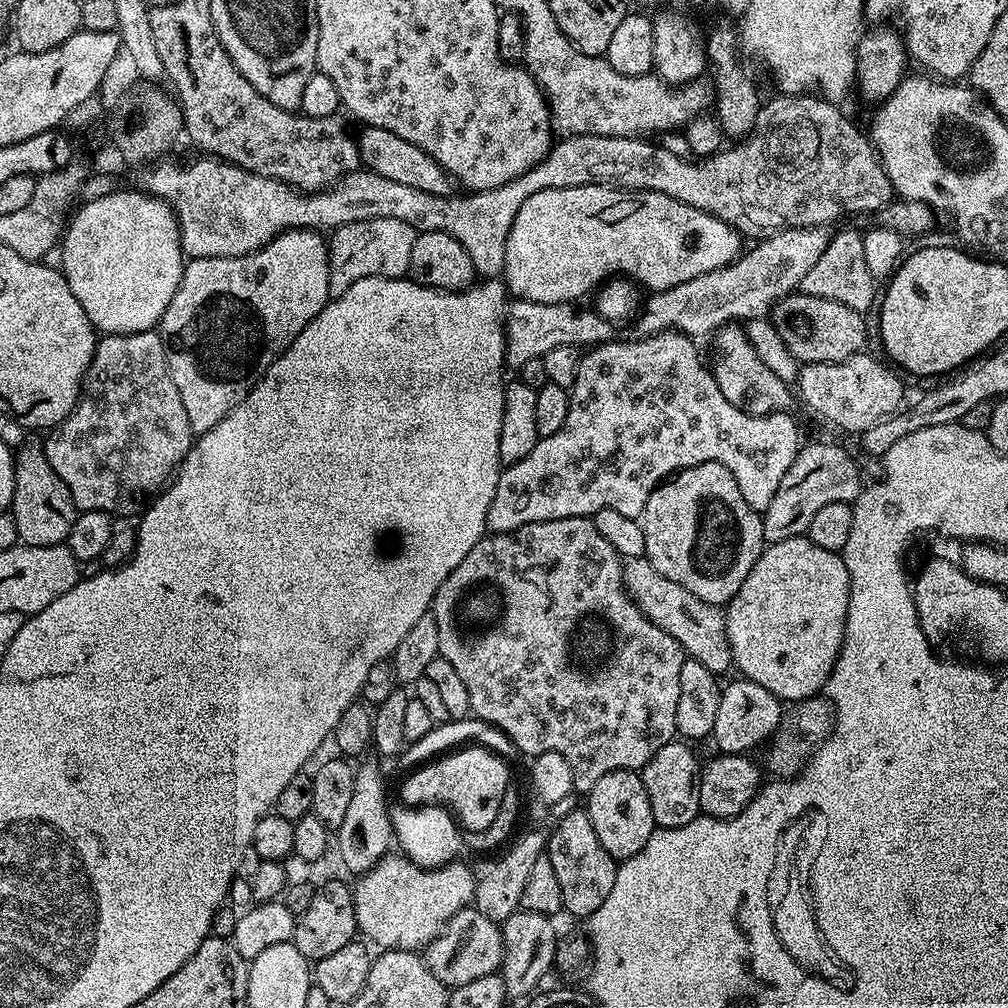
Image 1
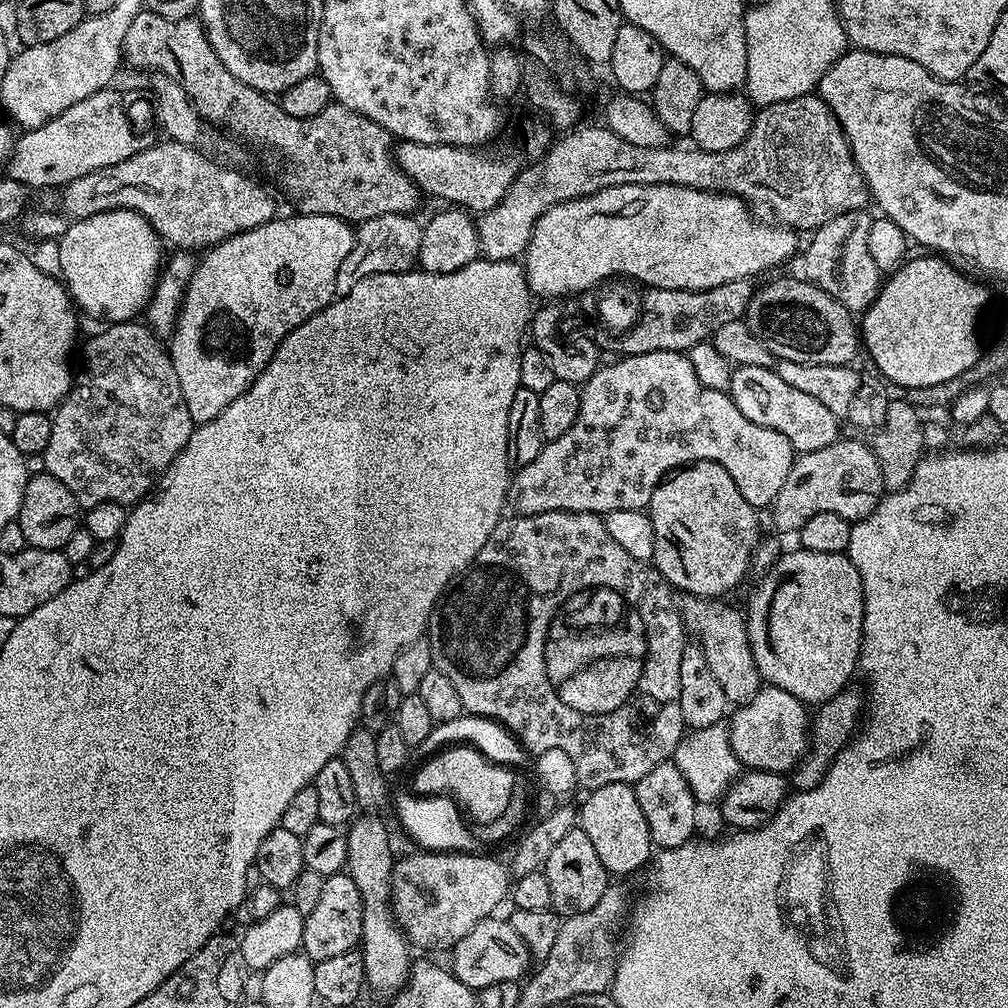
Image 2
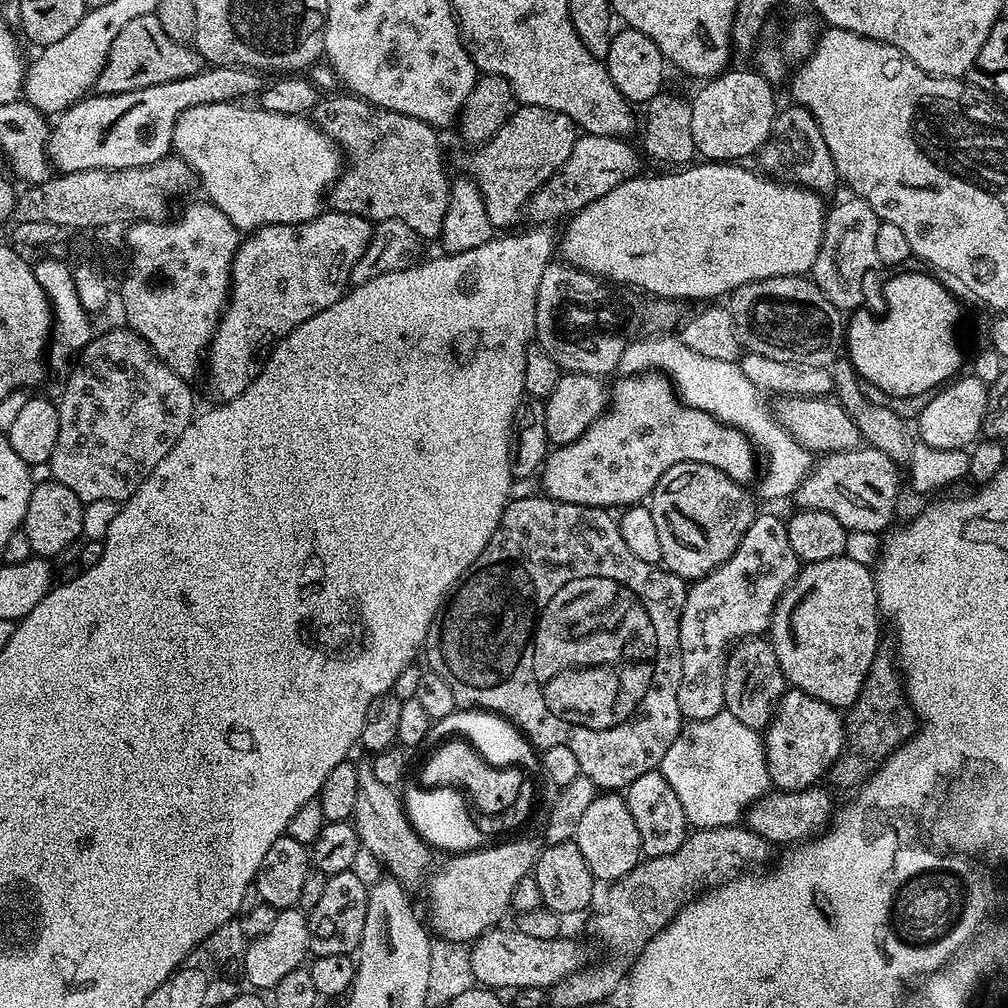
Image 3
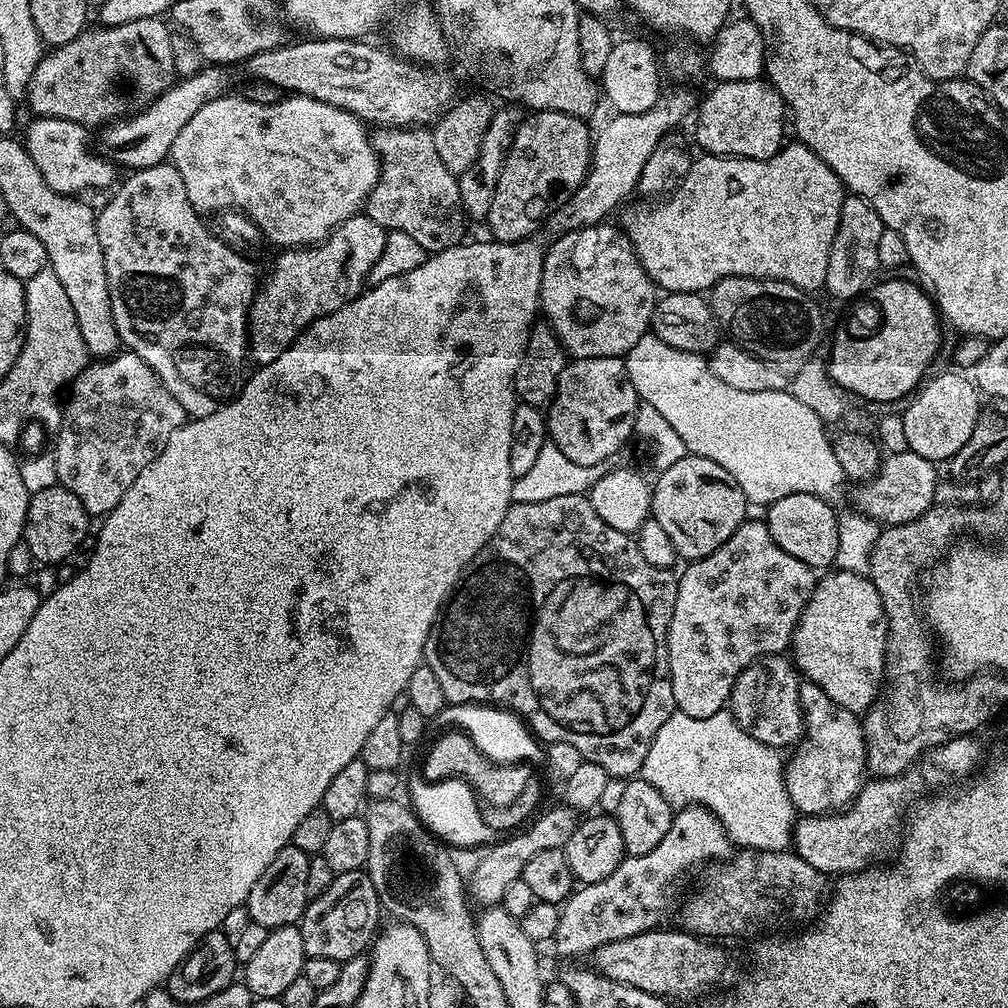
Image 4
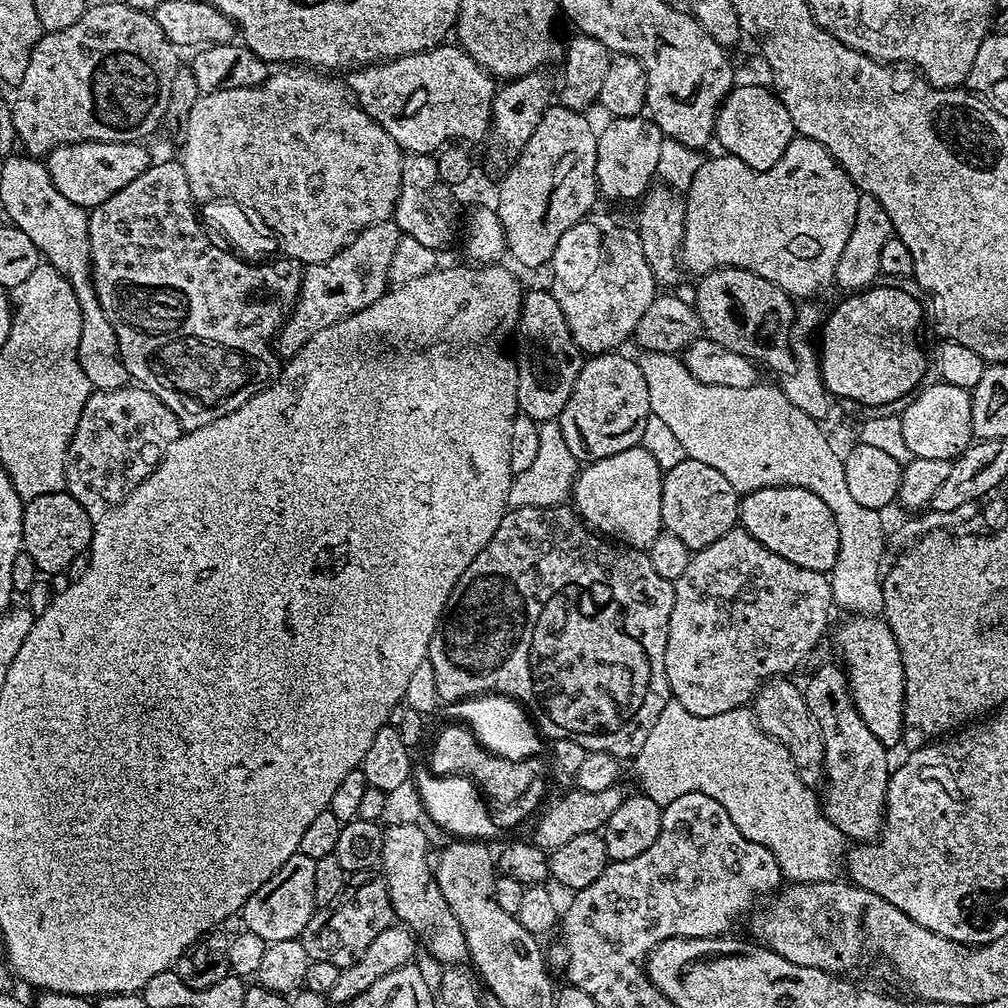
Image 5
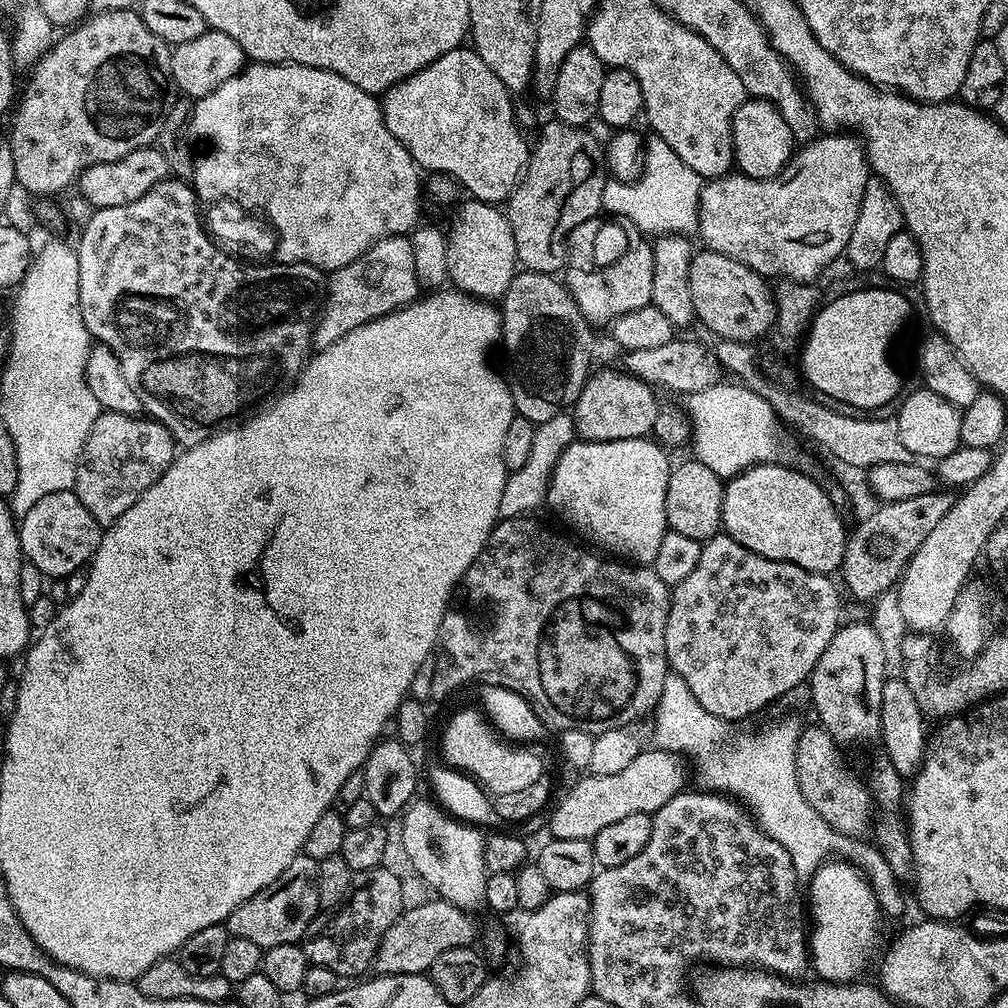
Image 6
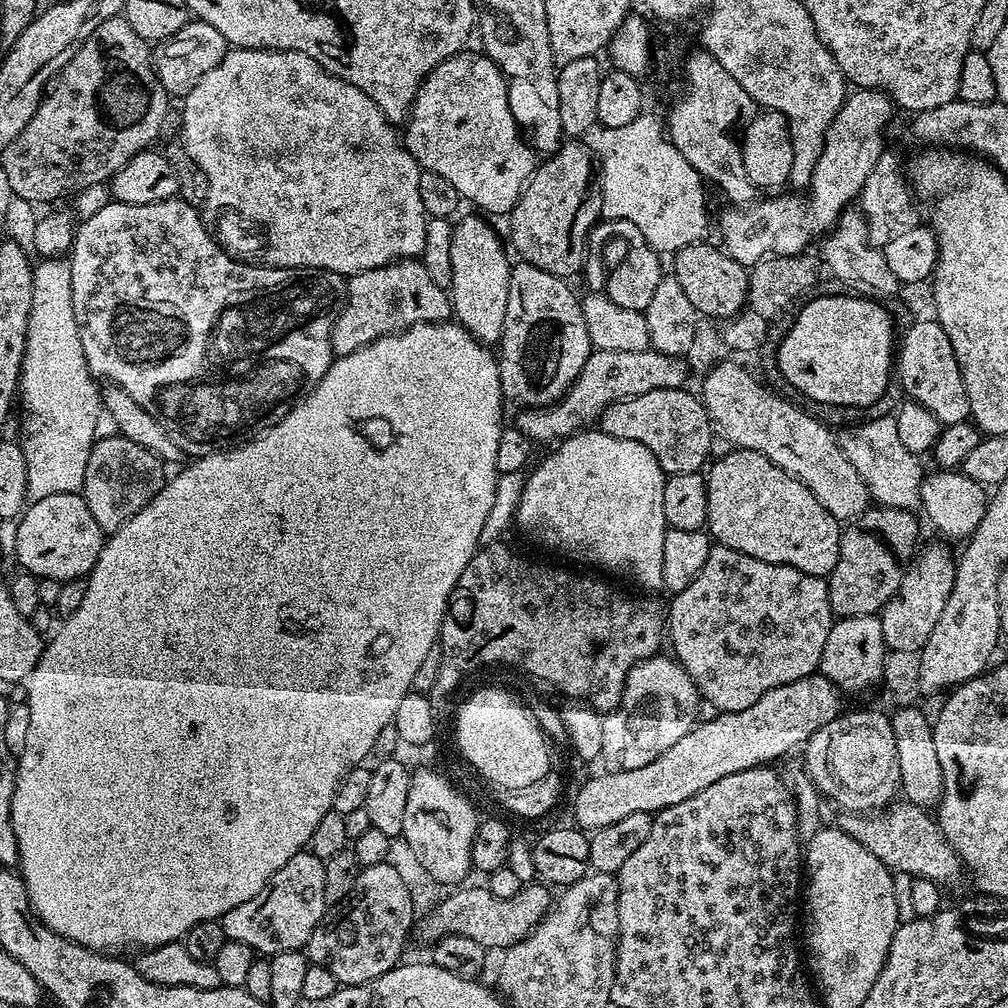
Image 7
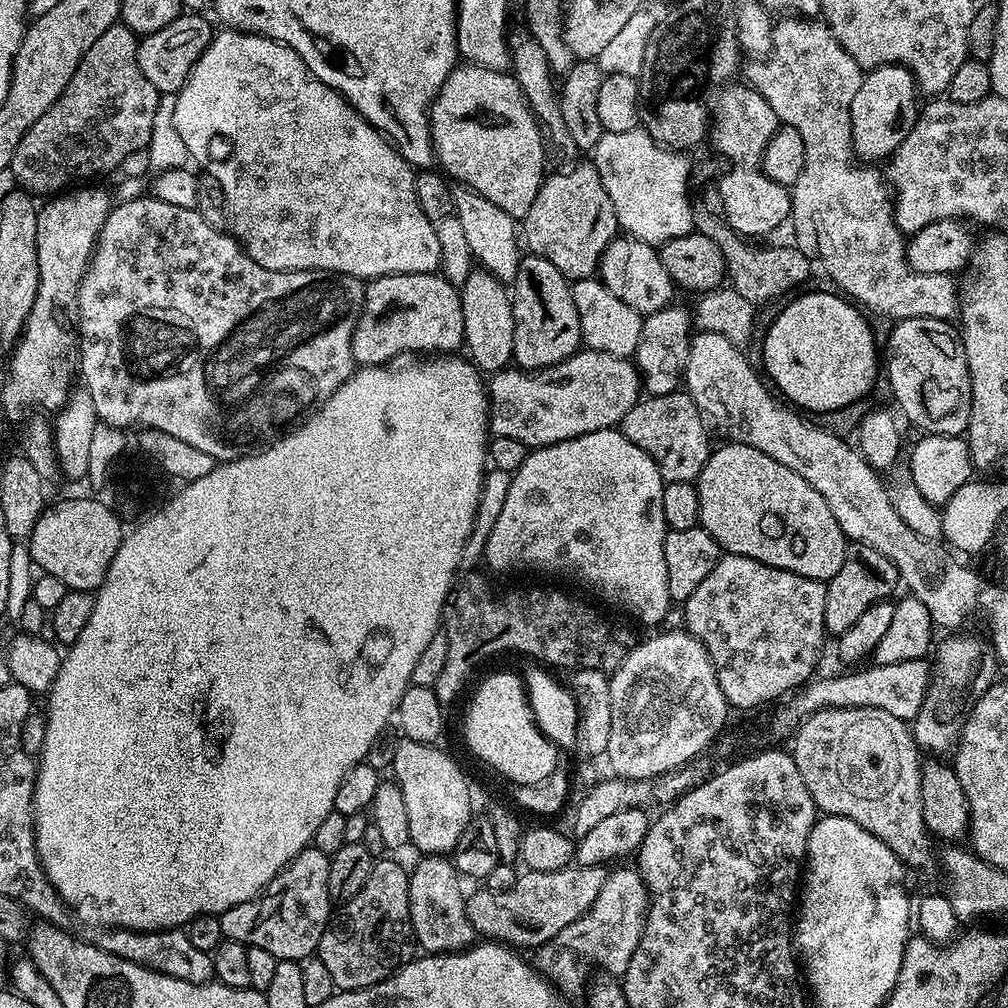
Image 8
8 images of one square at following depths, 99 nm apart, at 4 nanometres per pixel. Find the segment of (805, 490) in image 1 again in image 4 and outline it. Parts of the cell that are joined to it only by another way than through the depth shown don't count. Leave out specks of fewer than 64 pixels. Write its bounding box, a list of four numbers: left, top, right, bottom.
[854,451,937,526]

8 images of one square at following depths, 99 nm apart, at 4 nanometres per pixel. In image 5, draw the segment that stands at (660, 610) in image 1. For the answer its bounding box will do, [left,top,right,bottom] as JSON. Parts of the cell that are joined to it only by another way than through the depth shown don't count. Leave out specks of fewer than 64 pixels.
[750,678,824,786]

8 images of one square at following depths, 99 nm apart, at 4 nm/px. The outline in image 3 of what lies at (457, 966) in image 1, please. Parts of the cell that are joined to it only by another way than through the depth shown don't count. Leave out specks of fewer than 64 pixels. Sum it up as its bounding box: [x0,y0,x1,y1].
[471,930,589,990]

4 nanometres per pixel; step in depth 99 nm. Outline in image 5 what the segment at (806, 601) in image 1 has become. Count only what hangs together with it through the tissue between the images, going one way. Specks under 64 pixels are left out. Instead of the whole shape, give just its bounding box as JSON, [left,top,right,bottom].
[836,614,904,749]

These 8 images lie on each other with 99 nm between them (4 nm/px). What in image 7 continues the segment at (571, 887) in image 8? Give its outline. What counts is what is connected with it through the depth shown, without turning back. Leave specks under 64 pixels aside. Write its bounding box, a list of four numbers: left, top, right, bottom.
[418,882,554,950]

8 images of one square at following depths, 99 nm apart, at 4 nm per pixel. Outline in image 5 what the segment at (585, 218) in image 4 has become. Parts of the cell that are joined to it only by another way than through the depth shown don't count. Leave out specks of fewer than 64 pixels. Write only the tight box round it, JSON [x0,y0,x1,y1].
[596,116,665,201]

